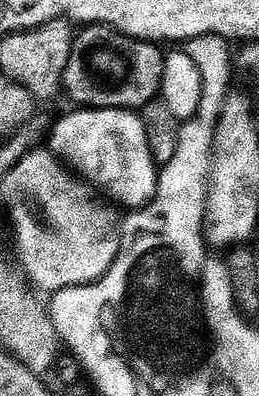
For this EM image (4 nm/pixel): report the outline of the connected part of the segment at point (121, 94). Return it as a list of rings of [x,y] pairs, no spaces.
[[[91,24],[81,30],[75,35],[72,54],[62,75],[62,88],[78,103],[75,105],[86,110],[141,110],[161,93],[166,56],[157,43],[125,36],[104,24]]]

